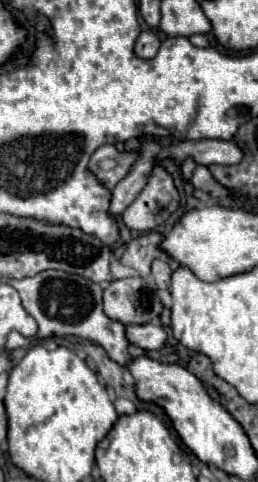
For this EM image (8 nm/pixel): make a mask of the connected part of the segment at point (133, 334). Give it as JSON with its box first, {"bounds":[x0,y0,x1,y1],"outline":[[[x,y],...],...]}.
{"bounds":[127,325,167,351],"outline":[[[127,325],[127,339],[145,349],[145,351],[155,351],[155,349],[161,349],[165,343],[167,343],[167,333],[161,325]]]}

